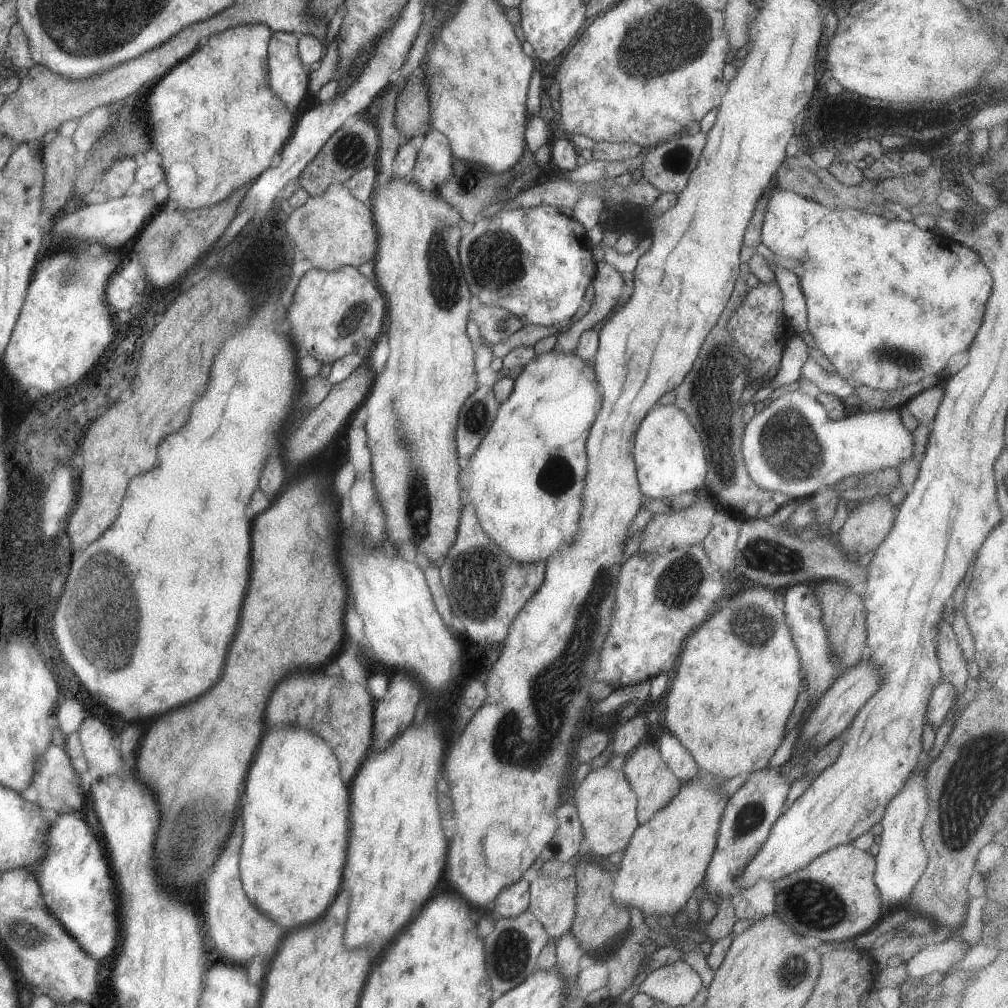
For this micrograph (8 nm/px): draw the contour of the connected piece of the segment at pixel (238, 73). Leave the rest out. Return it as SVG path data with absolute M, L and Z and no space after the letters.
M245 24L210 36L206 41L206 46L202 46L198 52L194 52L194 56L188 56L181 63L178 63L172 71L169 71L168 74L158 80L158 83L154 82L154 88L150 89L150 94L145 97L146 107L144 109L146 109L147 122L154 134L153 147L163 158L161 167L169 186L169 198L178 201L178 209L194 210L204 208L227 199L237 188L249 183L252 179L257 179L270 167L270 160L272 160L274 154L278 154L290 138L295 122L294 116L288 110L286 103L280 100L278 95L275 95L269 79L267 50L273 33L273 30L265 24Z

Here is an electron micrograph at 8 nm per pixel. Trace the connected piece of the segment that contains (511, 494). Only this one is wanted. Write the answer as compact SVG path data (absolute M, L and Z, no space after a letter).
M550 351L535 355L528 364L523 366L522 372L514 378L510 396L498 407L490 430L484 435L476 452L472 455L472 460L470 460L470 478L472 478L472 482L470 483L469 502L474 505L478 520L480 520L481 527L486 531L486 534L502 548L503 553L511 556L514 560L521 563L532 562L532 564L542 561L545 564L550 556L558 552L563 544L569 543L578 532L579 516L583 507L582 491L585 487L585 476L588 472L586 443L590 427L598 418L602 404L601 400L601 388L593 364L580 358L576 352Z

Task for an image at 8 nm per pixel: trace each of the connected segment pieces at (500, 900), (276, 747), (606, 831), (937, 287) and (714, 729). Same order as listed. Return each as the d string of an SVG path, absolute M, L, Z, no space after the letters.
M522 878L517 883L503 888L493 900L491 909L500 917L518 916L529 908L529 900L529 882Z
M300 725L267 728L250 763L242 794L244 844L241 844L241 881L260 912L284 930L318 920L334 902L350 836L350 789L342 780L340 761L316 731Z
M596 764L588 775L581 780L580 784L576 786L576 790L574 790L574 802L576 802L575 807L577 808L579 819L583 826L585 836L584 847L596 857L607 857L612 852L625 850L634 831L640 826L637 819L638 799L635 790L626 778L623 770L619 771L608 764L601 767Z
M772 187L766 192L769 196L764 207L762 240L775 255L794 261L792 271L798 277L800 288L807 306L807 332L812 334L815 347L826 355L844 380L857 385L878 389L879 391L899 391L905 386L920 382L929 376L942 376L948 360L964 352L972 344L983 321L985 306L993 289L993 278L981 256L970 247L956 242L949 236L937 235L932 230L922 230L909 219L896 218L893 221L882 215L866 213L864 209L854 207L827 207L801 194Z
M755 586L734 594L732 598L725 598L719 603L719 607L710 615L702 624L694 629L685 640L680 657L674 666L671 674L670 691L666 696L666 710L664 710L665 730L672 735L677 736L678 740L684 745L684 748L694 757L700 771L704 771L714 776L719 776L723 780L731 779L739 774L749 774L756 772L758 769L764 768L770 762L774 752L778 750L782 740L787 732L786 726L789 716L795 707L797 696L803 686L803 676L801 672L801 662L799 659L798 649L793 643L789 628L785 623L785 614L783 610L778 608L778 600L776 600L775 592L766 587Z

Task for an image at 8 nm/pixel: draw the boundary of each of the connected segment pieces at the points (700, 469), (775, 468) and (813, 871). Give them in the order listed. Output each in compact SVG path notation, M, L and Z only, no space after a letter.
M657 404L642 419L633 442L633 455L644 499L663 499L706 489L708 464L702 439L692 426L689 416L675 404Z
M799 390L772 397L760 406L757 413L747 422L742 435L743 459L752 480L763 489L786 496L816 494L822 486L832 486L842 478L878 472L886 468L898 468L902 462L915 459L913 432L902 423L899 409L858 412L852 416L832 420L827 410L817 401Z
M840 845L815 858L806 868L774 882L775 913L799 935L833 944L850 942L882 918L885 904L874 884L875 858L870 852Z

